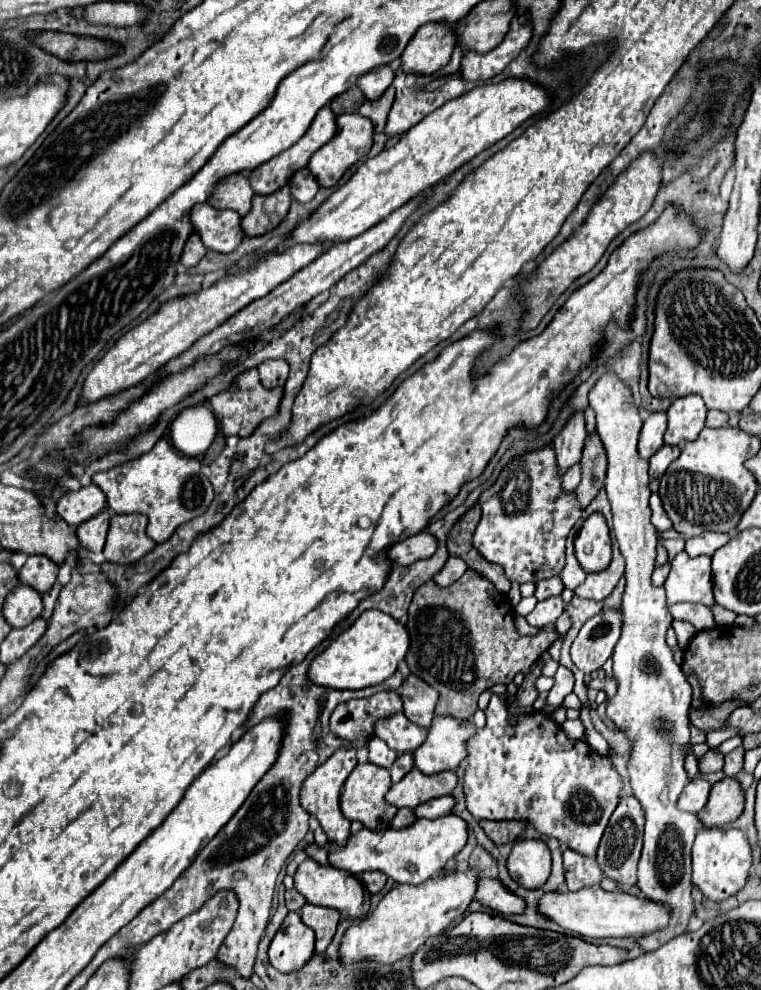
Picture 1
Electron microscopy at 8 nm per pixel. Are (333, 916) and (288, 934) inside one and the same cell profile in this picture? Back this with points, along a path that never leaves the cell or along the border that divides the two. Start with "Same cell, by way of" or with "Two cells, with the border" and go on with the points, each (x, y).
Two cells, with the border (299, 912), (302, 922), (304, 922), (306, 926), (309, 926), (314, 931), (315, 953)

